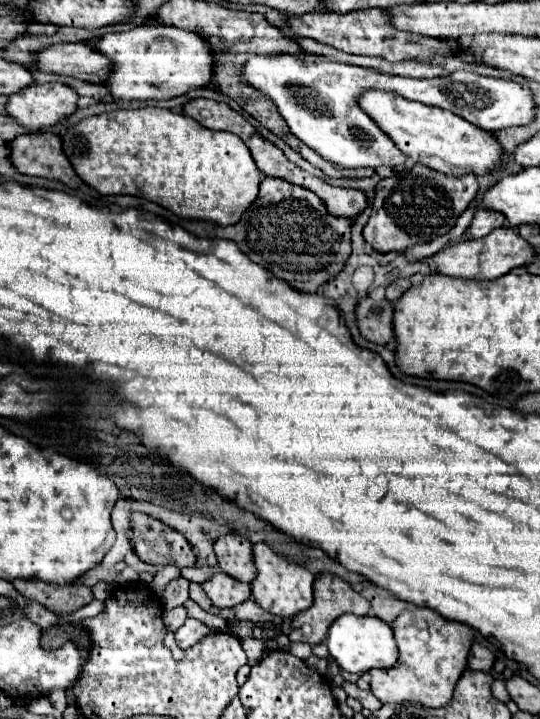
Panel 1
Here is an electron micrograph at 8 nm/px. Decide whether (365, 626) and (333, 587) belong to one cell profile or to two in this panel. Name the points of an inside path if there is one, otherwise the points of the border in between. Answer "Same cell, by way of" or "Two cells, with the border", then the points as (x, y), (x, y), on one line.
Two cells, with the border (325, 642), (330, 625), (338, 617), (344, 615), (344, 613), (354, 613), (354, 615), (359, 616), (366, 616), (370, 614)

